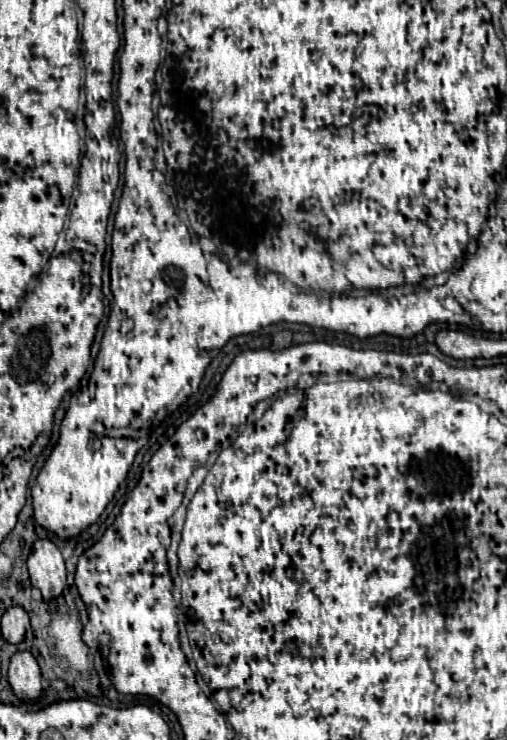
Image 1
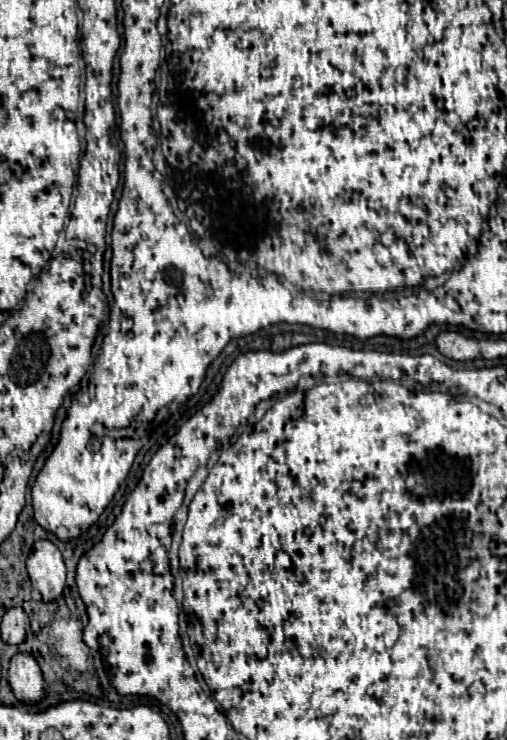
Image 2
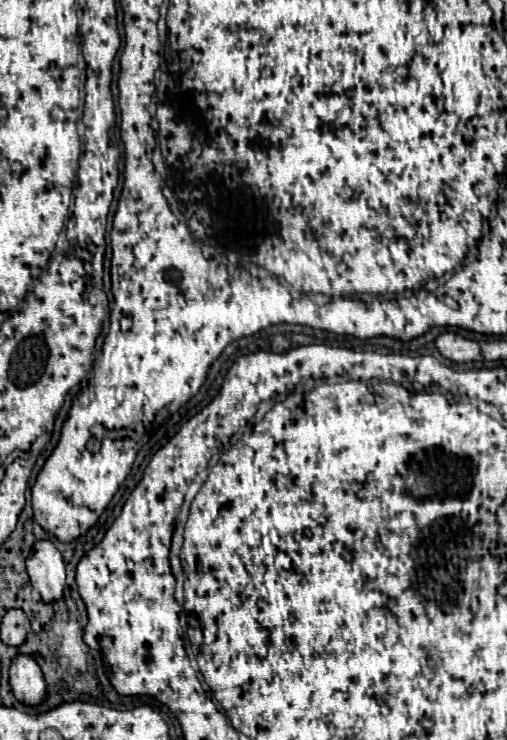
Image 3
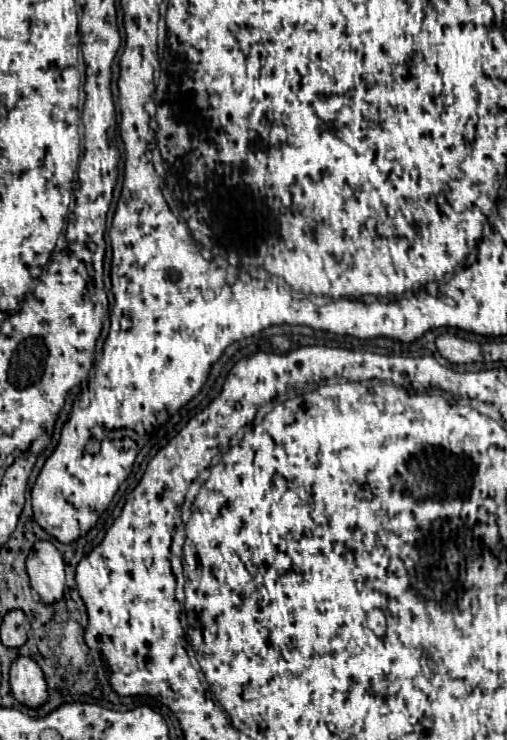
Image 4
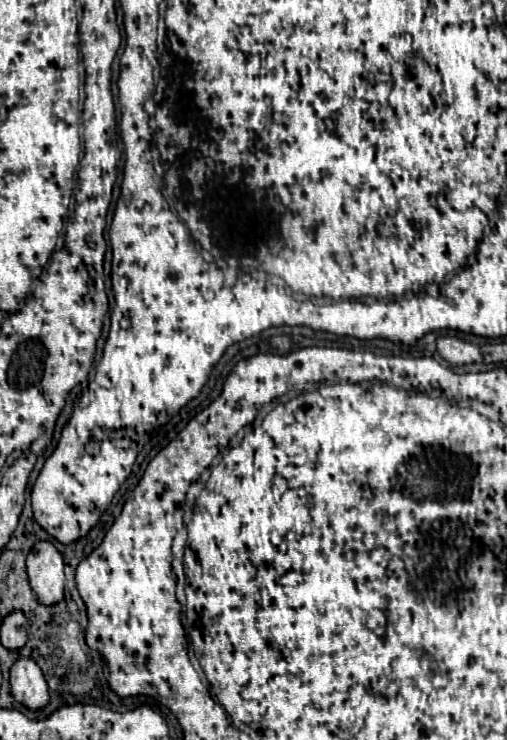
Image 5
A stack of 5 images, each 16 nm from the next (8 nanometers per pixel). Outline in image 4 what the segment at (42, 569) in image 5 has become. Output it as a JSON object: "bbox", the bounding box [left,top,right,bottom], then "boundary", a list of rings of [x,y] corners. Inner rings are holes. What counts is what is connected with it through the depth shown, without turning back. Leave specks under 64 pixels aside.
{"bbox":[26,540,64,604],"boundary":[[[50,540],[34,544],[26,558],[26,568],[32,588],[40,594],[44,604],[52,604],[64,594],[64,560],[58,548]]]}

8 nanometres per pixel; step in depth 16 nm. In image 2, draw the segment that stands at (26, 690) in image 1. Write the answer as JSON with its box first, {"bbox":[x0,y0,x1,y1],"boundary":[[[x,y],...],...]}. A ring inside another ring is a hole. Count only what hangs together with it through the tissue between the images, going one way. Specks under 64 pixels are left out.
{"bbox":[8,652,44,702],"boundary":[[[18,652],[10,660],[8,682],[12,686],[14,696],[22,702],[38,702],[44,694],[40,666],[28,652]]]}

